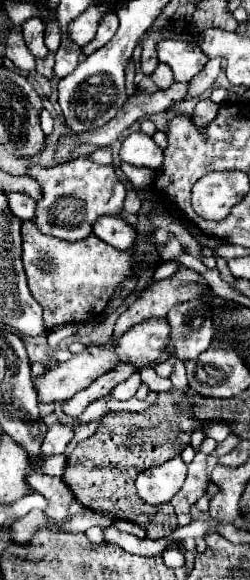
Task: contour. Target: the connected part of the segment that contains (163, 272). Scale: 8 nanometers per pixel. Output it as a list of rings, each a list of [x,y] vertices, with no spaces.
[[[167,261],[167,263],[161,263],[161,265],[155,269],[155,273],[153,273],[153,277],[151,277],[149,285],[151,285],[151,283],[155,283],[155,281],[159,281],[159,279],[171,277],[177,269],[179,269],[179,261]]]

